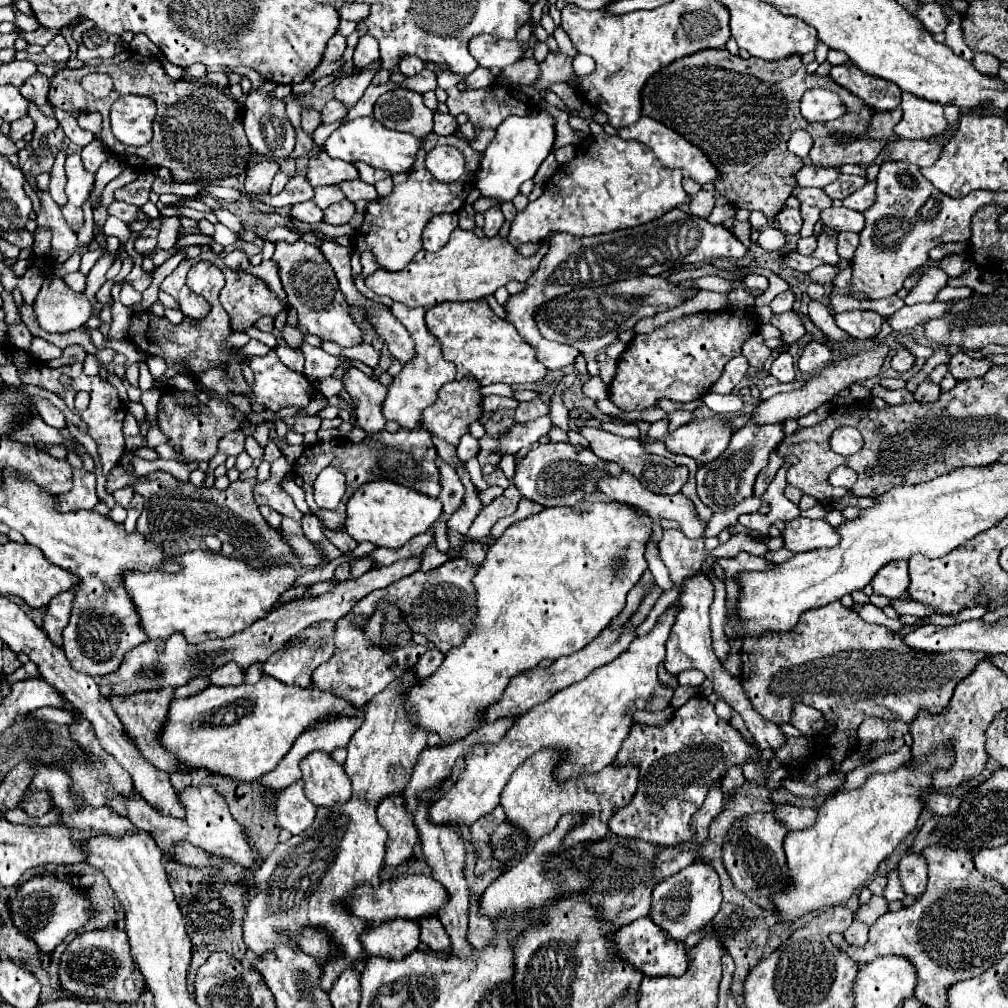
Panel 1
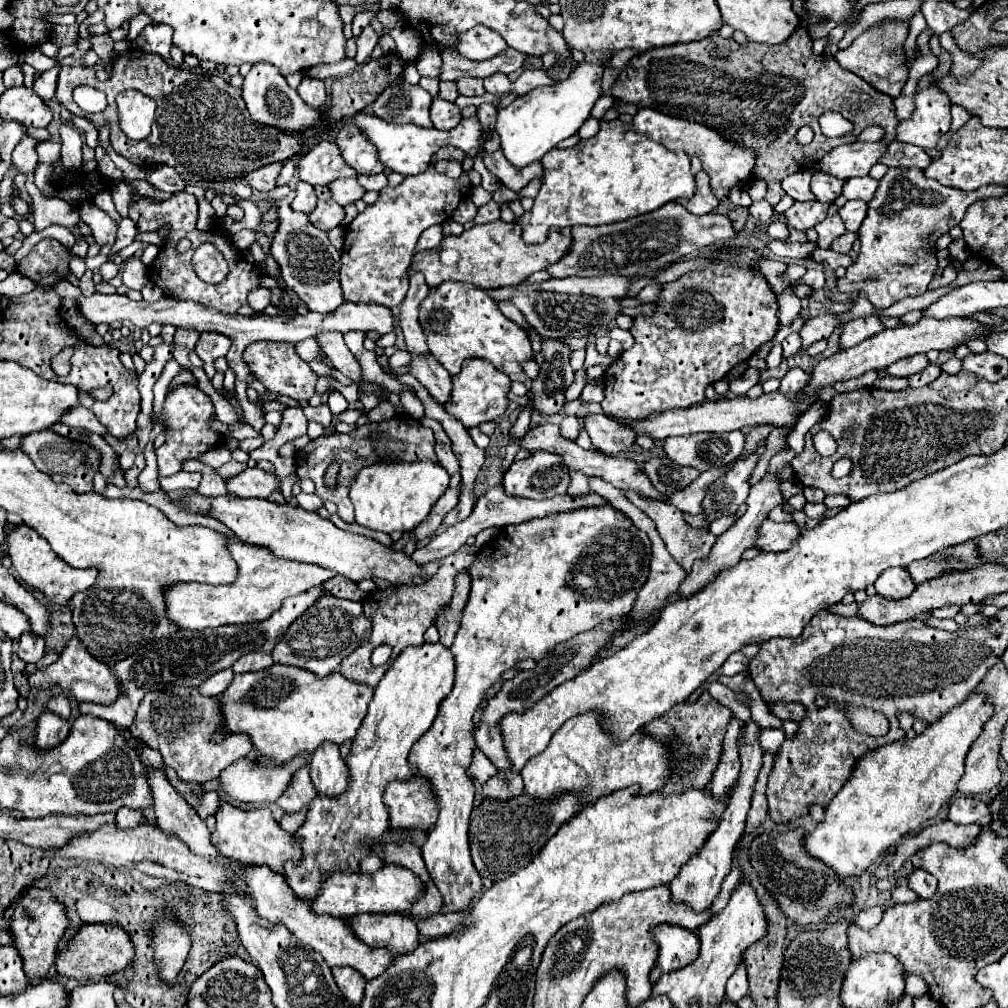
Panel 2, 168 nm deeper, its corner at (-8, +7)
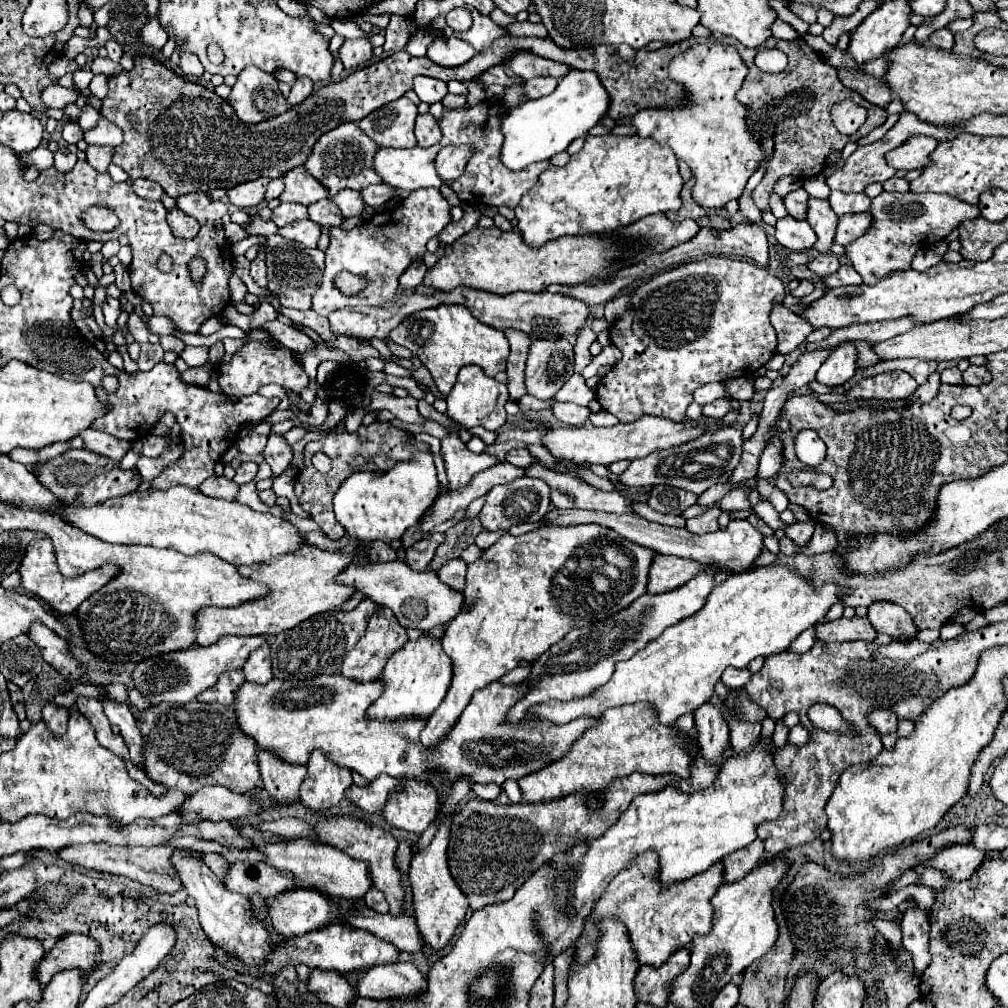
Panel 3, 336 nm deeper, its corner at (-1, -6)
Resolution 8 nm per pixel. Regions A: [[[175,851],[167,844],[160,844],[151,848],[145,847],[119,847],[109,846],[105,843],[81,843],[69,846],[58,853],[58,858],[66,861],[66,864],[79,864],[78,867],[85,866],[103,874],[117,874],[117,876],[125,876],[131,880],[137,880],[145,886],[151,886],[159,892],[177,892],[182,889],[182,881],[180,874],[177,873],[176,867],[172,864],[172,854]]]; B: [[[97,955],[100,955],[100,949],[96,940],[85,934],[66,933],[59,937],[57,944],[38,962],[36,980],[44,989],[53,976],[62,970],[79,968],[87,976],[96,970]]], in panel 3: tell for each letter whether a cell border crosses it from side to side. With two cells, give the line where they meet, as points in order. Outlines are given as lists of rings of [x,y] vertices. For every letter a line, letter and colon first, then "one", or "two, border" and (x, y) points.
A: one
B: one

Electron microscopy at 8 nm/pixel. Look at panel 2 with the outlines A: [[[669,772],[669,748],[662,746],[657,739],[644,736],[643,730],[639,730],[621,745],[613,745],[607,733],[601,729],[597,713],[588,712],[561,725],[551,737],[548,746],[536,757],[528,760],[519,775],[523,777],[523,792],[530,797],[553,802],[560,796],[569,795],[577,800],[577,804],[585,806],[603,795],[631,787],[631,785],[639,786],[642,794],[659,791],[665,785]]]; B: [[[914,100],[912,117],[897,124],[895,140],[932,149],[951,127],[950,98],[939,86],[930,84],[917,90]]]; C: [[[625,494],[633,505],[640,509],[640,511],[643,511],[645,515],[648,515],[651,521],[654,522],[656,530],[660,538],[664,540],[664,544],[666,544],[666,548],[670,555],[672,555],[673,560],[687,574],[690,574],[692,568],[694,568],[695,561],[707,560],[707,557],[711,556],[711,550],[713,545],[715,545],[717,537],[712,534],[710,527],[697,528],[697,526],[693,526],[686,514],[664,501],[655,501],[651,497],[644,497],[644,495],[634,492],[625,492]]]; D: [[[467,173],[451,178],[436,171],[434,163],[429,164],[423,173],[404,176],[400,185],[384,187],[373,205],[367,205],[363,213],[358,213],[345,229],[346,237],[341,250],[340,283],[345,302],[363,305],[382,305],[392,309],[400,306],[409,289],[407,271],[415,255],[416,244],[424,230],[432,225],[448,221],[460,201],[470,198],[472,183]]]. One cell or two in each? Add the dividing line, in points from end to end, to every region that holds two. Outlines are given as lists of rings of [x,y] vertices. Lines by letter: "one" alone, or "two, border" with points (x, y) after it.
A: one
B: one
C: one
D: one

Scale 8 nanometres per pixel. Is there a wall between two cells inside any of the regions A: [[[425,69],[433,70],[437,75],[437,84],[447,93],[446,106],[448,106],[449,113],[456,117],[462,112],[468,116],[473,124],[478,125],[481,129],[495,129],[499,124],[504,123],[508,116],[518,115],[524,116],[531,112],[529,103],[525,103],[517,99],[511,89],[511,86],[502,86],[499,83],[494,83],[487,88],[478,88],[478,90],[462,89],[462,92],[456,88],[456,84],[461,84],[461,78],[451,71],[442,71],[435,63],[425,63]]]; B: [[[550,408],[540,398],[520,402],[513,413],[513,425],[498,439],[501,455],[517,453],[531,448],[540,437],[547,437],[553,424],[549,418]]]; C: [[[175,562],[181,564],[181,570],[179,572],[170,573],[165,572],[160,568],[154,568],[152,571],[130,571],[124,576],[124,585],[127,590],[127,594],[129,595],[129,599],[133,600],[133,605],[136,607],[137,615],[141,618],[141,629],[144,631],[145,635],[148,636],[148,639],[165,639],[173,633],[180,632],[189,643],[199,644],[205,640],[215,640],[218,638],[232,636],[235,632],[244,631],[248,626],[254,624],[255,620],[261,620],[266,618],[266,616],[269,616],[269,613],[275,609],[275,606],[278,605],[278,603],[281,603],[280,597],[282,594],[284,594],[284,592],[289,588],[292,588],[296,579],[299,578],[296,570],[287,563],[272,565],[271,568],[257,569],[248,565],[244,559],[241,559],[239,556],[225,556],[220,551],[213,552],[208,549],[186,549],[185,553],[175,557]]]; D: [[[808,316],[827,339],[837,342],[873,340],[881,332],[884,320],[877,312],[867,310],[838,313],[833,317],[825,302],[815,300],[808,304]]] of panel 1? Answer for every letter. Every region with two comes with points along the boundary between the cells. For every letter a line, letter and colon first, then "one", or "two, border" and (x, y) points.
A: one
B: two, border (548, 415), (541, 415), (514, 424)
C: one
D: two, border (835, 317), (834, 322), (852, 339)

